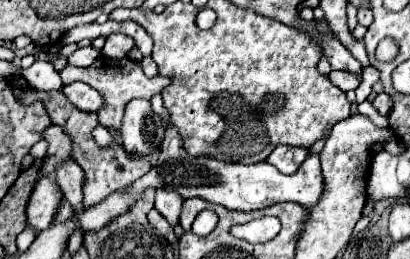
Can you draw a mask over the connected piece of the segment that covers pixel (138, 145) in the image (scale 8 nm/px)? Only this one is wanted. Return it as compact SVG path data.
M132 99L126 105L122 119L124 149L132 155L154 155L164 141L162 119L152 111L148 99Z

